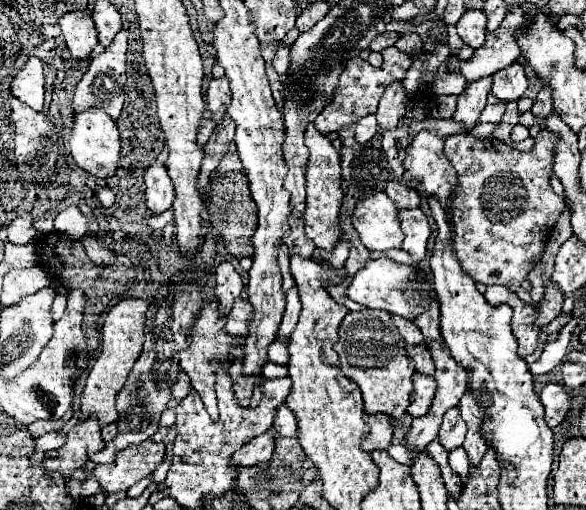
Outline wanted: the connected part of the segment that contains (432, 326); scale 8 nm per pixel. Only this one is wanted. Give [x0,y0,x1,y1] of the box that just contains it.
[415,299,441,339]

